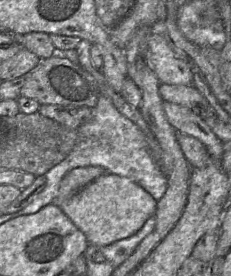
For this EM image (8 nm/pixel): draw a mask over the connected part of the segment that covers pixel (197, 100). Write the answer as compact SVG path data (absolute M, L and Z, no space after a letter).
M160 84L159 93L164 102L177 104L195 112L202 119L214 115L214 109L194 86Z

